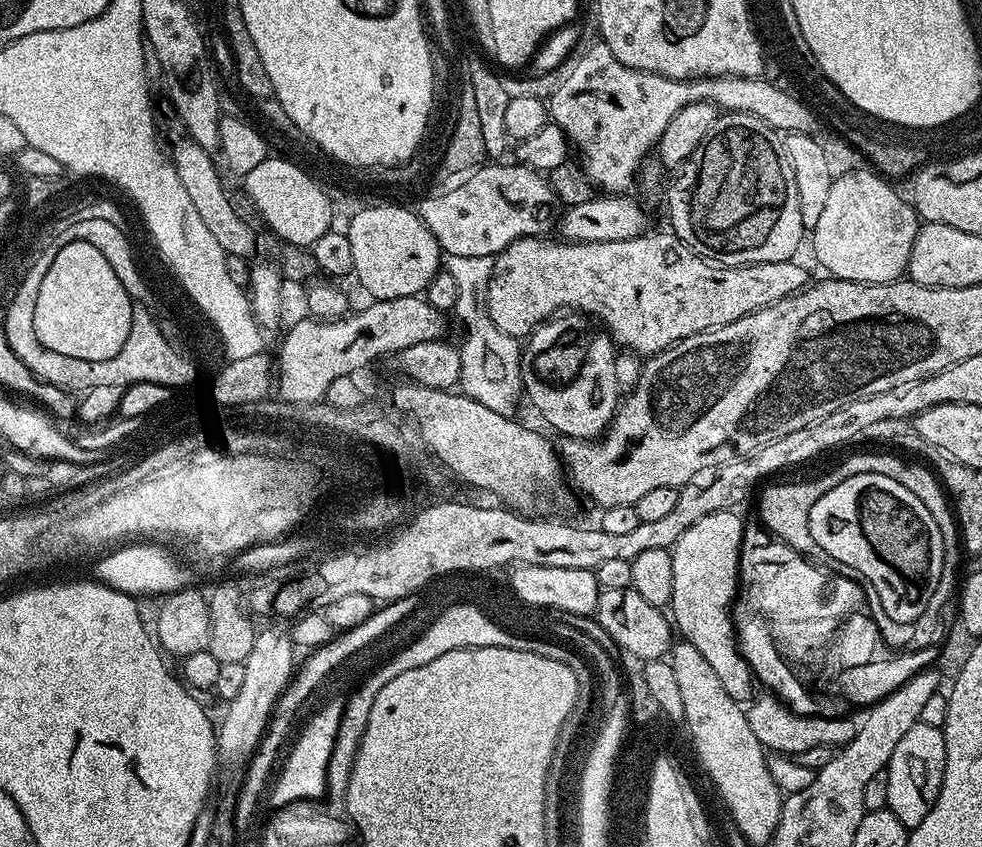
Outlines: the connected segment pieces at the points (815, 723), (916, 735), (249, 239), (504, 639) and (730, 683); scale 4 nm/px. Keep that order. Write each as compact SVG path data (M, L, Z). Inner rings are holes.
M771 694L757 695L747 705L746 711L750 730L754 730L754 738L765 750L772 754L787 754L795 758L800 751L813 749L814 746L830 746L839 749L849 744L854 738L858 727L857 721L847 715L833 716L800 716L797 712L787 708L777 696Z
M918 723L906 730L906 735L894 746L887 766L888 803L886 807L910 830L919 826L922 818L930 814L930 806L938 798L946 766L944 734L939 727Z
M190 138L183 139L173 146L172 152L170 150L170 161L177 170L178 178L181 179L183 188L187 191L187 195L194 205L194 210L198 210L198 215L202 217L203 224L209 228L210 235L218 241L218 246L222 246L222 250L228 253L229 257L254 255L256 252L256 232L240 217L239 210L232 205L232 200L228 197L227 190L224 189L224 180L220 177L221 169L218 164L218 169L216 169L216 164L212 161L215 160L213 153L202 150L202 146L198 146L198 142L194 142Z
M481 607L454 608L446 614L440 612L437 620L421 634L417 640L412 640L397 656L392 656L381 668L376 668L364 680L364 685L344 702L342 722L338 726L338 738L334 742L334 754L330 754L330 766L328 767L328 791L336 792L340 796L340 788L348 788L350 774L354 770L354 758L358 754L358 746L362 742L362 734L366 730L366 722L370 714L370 706L374 706L374 698L378 698L378 690L386 686L392 678L398 678L398 674L406 674L406 670L418 670L418 666L426 666L426 662L434 662L434 658L442 658L450 650L462 650L463 648L511 648L518 650L521 644L511 636L505 636L485 620L481 613Z
M732 510L715 512L690 526L682 538L672 545L670 551L674 562L674 594L670 605L670 616L674 621L674 628L683 639L690 642L690 646L710 662L714 674L722 682L726 694L730 698L741 702L748 702L753 699L752 684L754 677L750 666L744 660L740 652L740 646L736 643L736 630L734 627L734 604L732 608L732 595L738 592L738 569L740 566L740 549L745 543L744 524L736 517L737 513Z

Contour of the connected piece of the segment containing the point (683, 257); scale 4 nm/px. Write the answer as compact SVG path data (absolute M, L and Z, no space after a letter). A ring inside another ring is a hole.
M667 231L645 234L638 238L630 238L626 242L578 242L577 244L565 242L563 239L548 240L552 238L541 238L540 236L525 236L522 240L514 241L509 248L504 248L495 257L496 265L492 271L492 277L488 283L488 303L486 311L489 318L502 330L502 334L510 334L517 338L527 338L531 336L532 331L543 324L553 314L563 313L565 310L571 310L576 314L583 314L593 321L599 322L606 329L609 336L621 349L635 352L644 358L651 358L657 352L665 352L674 344L680 341L697 336L703 332L709 332L722 326L730 326L730 322L738 322L738 318L749 316L752 312L762 310L779 300L785 300L786 297L792 296L795 292L801 291L809 283L810 277L802 265L796 264L795 259L774 262L773 264L745 264L743 268L726 268L717 266L710 260L699 256L693 248L687 248L675 234L669 234Z

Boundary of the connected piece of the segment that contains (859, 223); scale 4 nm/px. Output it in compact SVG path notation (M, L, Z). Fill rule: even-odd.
M869 171L848 172L845 176L837 175L833 179L822 218L818 218L818 226L811 229L810 244L812 240L812 248L829 277L853 280L859 284L889 284L905 275L910 250L914 246L918 217L911 203L905 197L903 200L884 176Z

